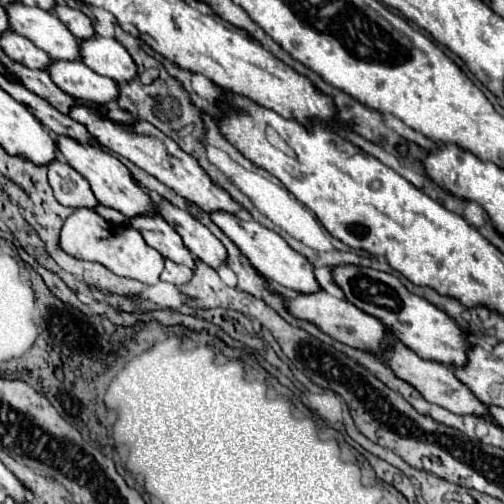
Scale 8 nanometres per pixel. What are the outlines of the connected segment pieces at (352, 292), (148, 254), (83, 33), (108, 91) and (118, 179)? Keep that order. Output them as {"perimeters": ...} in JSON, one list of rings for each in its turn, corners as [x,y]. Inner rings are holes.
{"perimeters":[[[[338,266],[334,268],[332,276],[336,284],[344,290],[346,300],[350,300],[360,310],[384,322],[392,330],[392,334],[410,350],[414,350],[418,356],[446,366],[466,364],[466,348],[470,348],[470,342],[466,340],[468,332],[462,326],[458,326],[438,306],[434,306],[422,296],[408,292],[396,276],[388,272],[378,272],[374,268],[362,268],[362,266]]],[[[90,208],[74,210],[74,214],[64,222],[60,232],[60,246],[74,258],[100,262],[114,274],[134,278],[144,284],[156,284],[164,268],[164,256],[156,248],[150,248],[136,228],[110,224]]],[[[64,4],[56,6],[56,16],[66,24],[66,28],[78,38],[78,40],[86,40],[86,36],[94,36],[94,22],[80,10],[68,8]]],[[[58,60],[48,68],[48,74],[58,88],[62,88],[66,94],[78,100],[96,104],[116,102],[114,96],[118,96],[118,84],[86,68],[86,64],[82,62]]],[[[60,136],[56,140],[56,144],[58,144],[60,156],[64,156],[66,162],[90,182],[92,192],[102,206],[110,206],[110,208],[122,212],[128,218],[142,216],[142,214],[158,214],[158,208],[154,208],[152,196],[134,180],[132,172],[114,154],[104,152],[104,148],[96,148],[96,146],[90,146],[90,144],[80,144],[80,142],[76,142],[72,138],[66,138],[66,136]]]]}

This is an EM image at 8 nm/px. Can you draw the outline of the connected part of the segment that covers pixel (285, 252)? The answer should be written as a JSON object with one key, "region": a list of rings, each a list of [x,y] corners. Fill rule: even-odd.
{"region":[[[214,212],[214,214],[210,214],[210,218],[242,250],[242,254],[248,256],[252,266],[262,276],[266,276],[266,278],[274,280],[276,284],[290,288],[294,292],[318,292],[318,280],[314,276],[314,264],[306,256],[296,252],[292,246],[288,246],[288,242],[280,234],[276,234],[274,230],[268,230],[266,226],[258,224],[256,220],[232,216],[226,212]]]}

